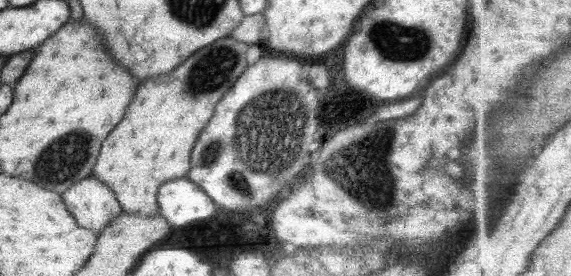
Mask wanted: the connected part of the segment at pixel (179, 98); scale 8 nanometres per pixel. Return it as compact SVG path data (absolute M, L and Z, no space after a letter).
M232 38L217 39L211 45L195 51L183 65L175 68L169 75L163 75L159 79L149 79L147 83L141 83L123 121L115 127L115 131L109 133L109 137L103 141L103 147L99 151L97 163L93 166L92 175L111 187L119 201L123 211L135 213L135 215L157 215L160 213L157 205L157 191L162 183L171 179L186 177L191 169L191 151L201 130L213 117L217 103L229 91L229 88L239 79L239 75L264 55L266 49L260 44L243 43Z

